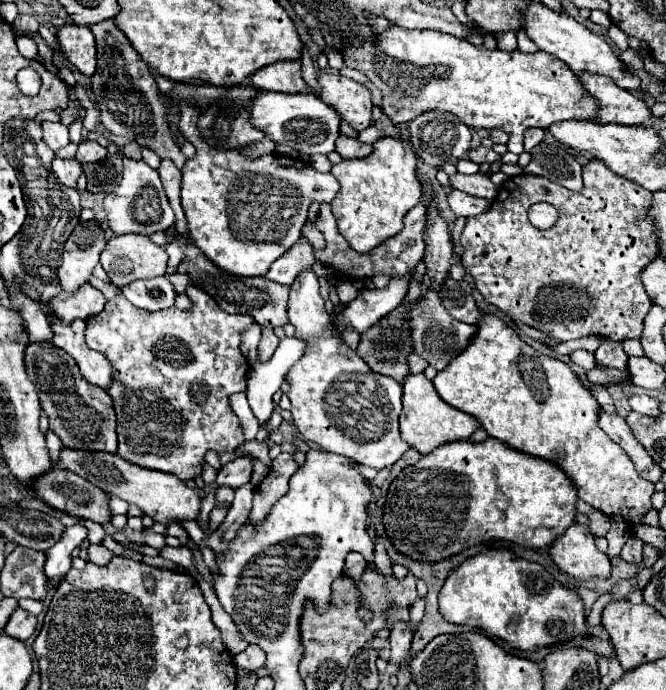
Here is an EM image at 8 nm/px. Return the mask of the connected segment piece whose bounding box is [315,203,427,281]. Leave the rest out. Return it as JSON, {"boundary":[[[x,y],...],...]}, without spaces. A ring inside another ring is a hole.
{"boundary":[[[323,203],[321,209],[319,209],[319,217],[315,219],[315,227],[325,235],[327,247],[323,251],[315,251],[315,257],[317,257],[317,261],[333,267],[335,271],[343,273],[351,281],[353,279],[367,279],[367,277],[373,277],[373,275],[379,275],[379,273],[387,273],[389,277],[405,275],[405,273],[409,273],[423,259],[423,253],[425,253],[425,241],[423,241],[425,223],[427,223],[427,207],[423,203],[419,203],[419,205],[415,205],[407,213],[405,227],[403,227],[403,231],[399,235],[387,239],[387,243],[381,243],[381,247],[375,247],[375,251],[357,253],[339,235],[339,231],[335,229],[335,217],[331,213],[331,207],[327,203]]]}

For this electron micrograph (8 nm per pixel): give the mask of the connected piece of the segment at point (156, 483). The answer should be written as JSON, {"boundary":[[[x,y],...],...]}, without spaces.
{"boundary":[[[61,447],[57,467],[73,471],[79,477],[95,483],[99,489],[107,491],[107,495],[117,495],[125,499],[129,505],[137,505],[145,515],[149,515],[157,523],[169,525],[173,523],[173,519],[179,519],[179,521],[197,519],[199,505],[201,505],[199,491],[187,487],[175,475],[135,467],[135,463],[125,461],[115,453],[95,453],[95,451],[83,451],[83,449],[67,449],[67,447]]]}

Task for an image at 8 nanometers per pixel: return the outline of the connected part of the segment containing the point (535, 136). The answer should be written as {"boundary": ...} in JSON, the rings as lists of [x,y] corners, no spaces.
{"boundary":[[[529,129],[525,133],[525,151],[531,151],[537,143],[541,143],[543,141],[543,135],[545,135],[543,129]]]}

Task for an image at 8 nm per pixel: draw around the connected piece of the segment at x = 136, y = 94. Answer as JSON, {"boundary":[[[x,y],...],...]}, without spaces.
{"boundary":[[[113,19],[97,23],[91,31],[97,39],[97,71],[91,77],[91,89],[101,109],[101,125],[113,135],[135,139],[141,147],[155,151],[159,157],[169,157],[181,169],[187,159],[169,135],[167,107],[163,105],[159,87],[149,67],[139,59],[137,51],[127,43],[127,37],[115,27]]]}

